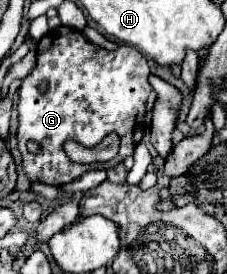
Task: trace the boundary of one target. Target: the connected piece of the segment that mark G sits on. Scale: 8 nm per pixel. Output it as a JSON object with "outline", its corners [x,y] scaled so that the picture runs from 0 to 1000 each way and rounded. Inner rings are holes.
{"outline":[[[282,99],[211,113],[159,164],[159,245],[141,266],[97,296],[88,347],[79,347],[79,544],[97,558],[97,602],[106,631],[132,653],[132,668],[203,668],[203,675],[291,675],[326,653],[344,653],[361,631],[396,617],[485,617],[520,595],[537,595],[564,566],[590,558],[590,536],[617,522],[634,493],[634,427],[643,427],[643,369],[670,339],[670,318],[652,303],[652,223],[608,193],[599,179],[573,179],[555,164],[467,186],[414,157],[396,157],[344,106]],[[176,303],[211,303],[203,332],[176,332]],[[476,485],[520,485],[537,522],[511,580],[476,595],[423,595],[423,602],[352,602],[308,588],[308,573],[282,551],[282,522],[300,507],[326,507],[335,522],[370,536],[423,536]],[[167,515],[185,529],[185,551],[167,566],[123,558],[115,522]]]}

